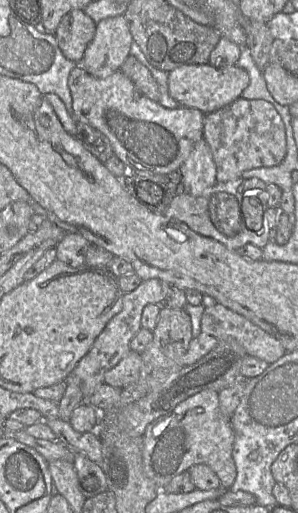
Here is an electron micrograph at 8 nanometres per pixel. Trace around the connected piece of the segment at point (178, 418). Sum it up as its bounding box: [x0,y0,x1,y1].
[142,390,237,490]

